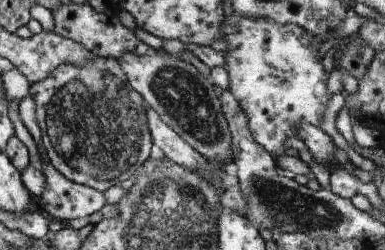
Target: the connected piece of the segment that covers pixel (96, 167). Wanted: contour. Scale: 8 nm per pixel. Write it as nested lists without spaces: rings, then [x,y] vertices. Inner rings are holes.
[[[94,55],[89,66],[61,64],[48,78],[31,85],[29,95],[35,100],[35,119],[51,166],[67,180],[105,193],[123,182],[123,178],[137,176],[135,170],[143,166],[151,152],[149,104],[129,82],[124,68],[113,58]]]

